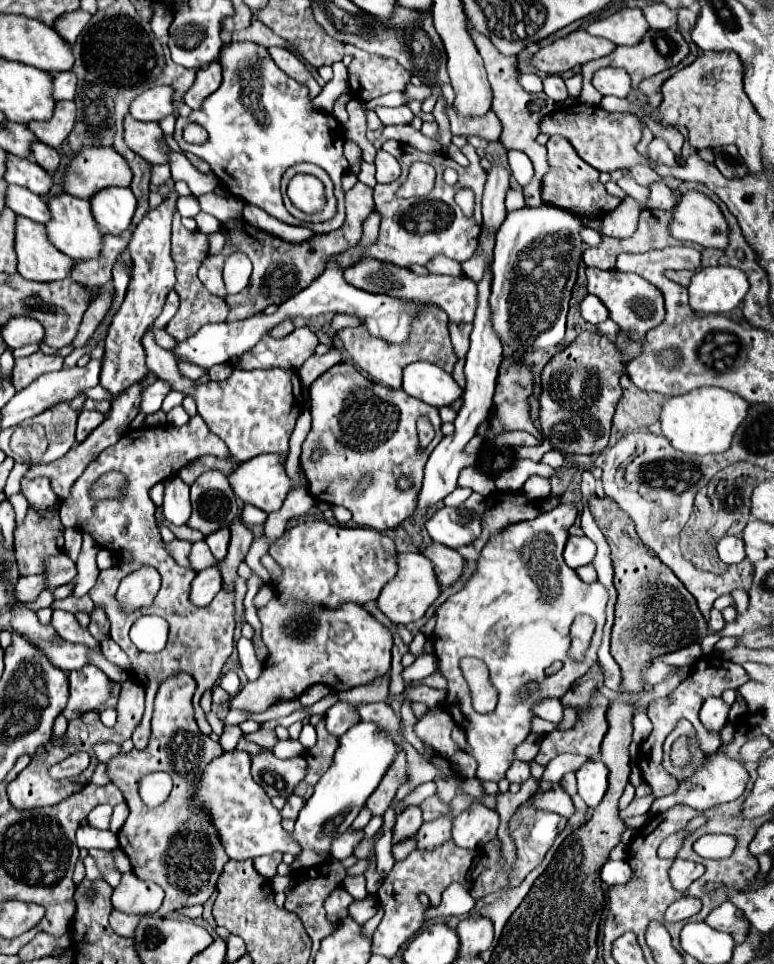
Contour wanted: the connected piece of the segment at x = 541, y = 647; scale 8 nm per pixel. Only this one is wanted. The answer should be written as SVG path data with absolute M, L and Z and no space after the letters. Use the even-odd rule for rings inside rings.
M559 503L555 509L541 513L537 519L515 523L515 525L507 527L503 533L493 535L487 541L487 545L483 547L483 551L477 559L477 569L471 575L471 579L467 579L465 587L459 593L451 595L443 605L437 607L437 613L435 613L437 627L435 627L433 647L435 647L435 657L437 657L437 669L447 679L447 697L445 697L447 705L441 705L441 707L447 709L453 715L453 719L457 721L457 725L465 731L469 747L471 747L471 755L475 757L475 761L479 765L477 779L481 779L481 781L499 783L505 777L505 771L509 769L509 765L513 761L513 749L519 743L523 743L525 737L529 735L529 729L531 729L529 725L533 719L531 705L545 697L563 697L569 691L569 685L573 681L577 681L579 677L583 677L597 663L597 651L601 645L601 633L603 633L603 625L605 625L605 605L607 605L609 593L597 581L591 585L583 583L577 577L577 573L573 569L569 569L563 561L563 547L569 537L567 531L575 523L575 519L577 519L575 505ZM577 615L589 615L595 621L593 641L589 645L585 661L579 665L567 657L569 627ZM471 655L485 661L485 665L489 669L489 681L499 693L497 709L487 715L481 715L473 709L471 691L469 691L469 685L459 667L461 659L471 657ZM553 661L561 661L563 667L557 671L557 675L545 675L545 669ZM529 685L535 685L535 691L525 695L523 691Z

